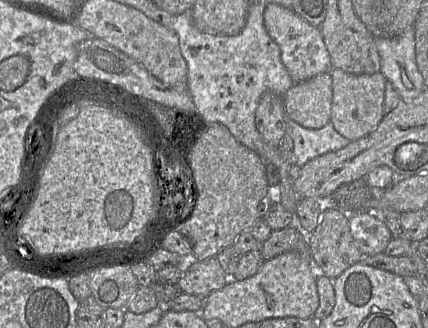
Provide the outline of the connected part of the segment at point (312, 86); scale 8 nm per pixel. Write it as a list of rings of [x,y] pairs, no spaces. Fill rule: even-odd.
[[[321,73],[293,84],[283,97],[287,116],[308,129],[320,129],[331,120],[332,78]]]

